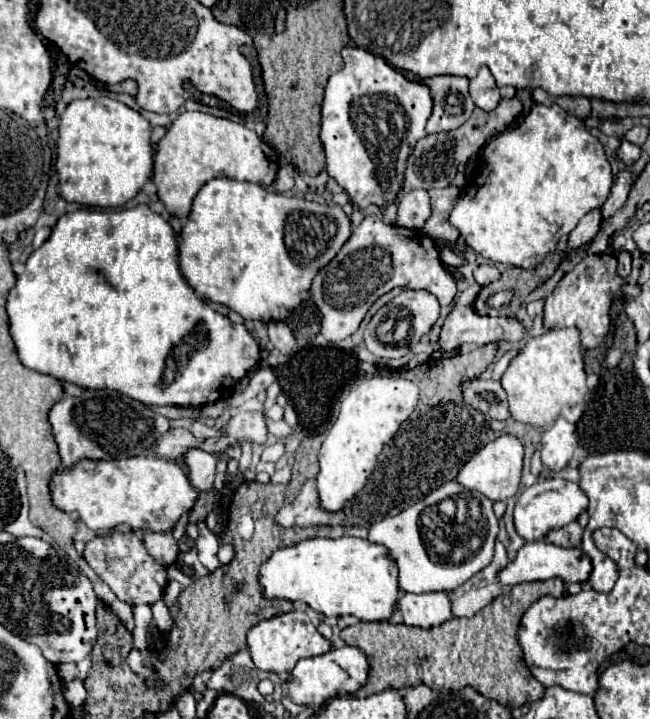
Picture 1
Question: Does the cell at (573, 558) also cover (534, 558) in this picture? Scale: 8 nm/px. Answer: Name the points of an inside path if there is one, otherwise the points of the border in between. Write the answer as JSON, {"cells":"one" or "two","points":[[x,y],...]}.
{"cells":"one","points":[[553,556]]}

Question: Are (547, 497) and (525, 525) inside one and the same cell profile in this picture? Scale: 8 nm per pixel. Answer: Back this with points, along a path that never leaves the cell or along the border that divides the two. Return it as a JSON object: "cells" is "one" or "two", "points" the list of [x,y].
{"cells":"one","points":[[527,520]]}

